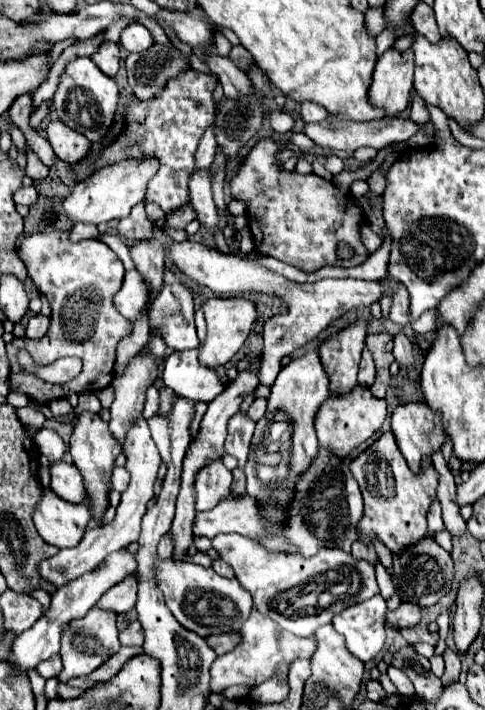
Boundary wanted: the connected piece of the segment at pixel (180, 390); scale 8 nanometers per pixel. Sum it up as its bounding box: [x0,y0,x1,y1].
[163,347,225,401]

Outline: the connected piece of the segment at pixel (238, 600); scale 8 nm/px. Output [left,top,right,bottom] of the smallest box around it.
[155,557,253,637]

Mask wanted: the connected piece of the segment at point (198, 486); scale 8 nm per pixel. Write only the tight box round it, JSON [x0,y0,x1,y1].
[195,461,231,511]

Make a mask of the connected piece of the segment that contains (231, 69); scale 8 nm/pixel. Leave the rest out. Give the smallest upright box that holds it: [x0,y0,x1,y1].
[207,55,251,99]

